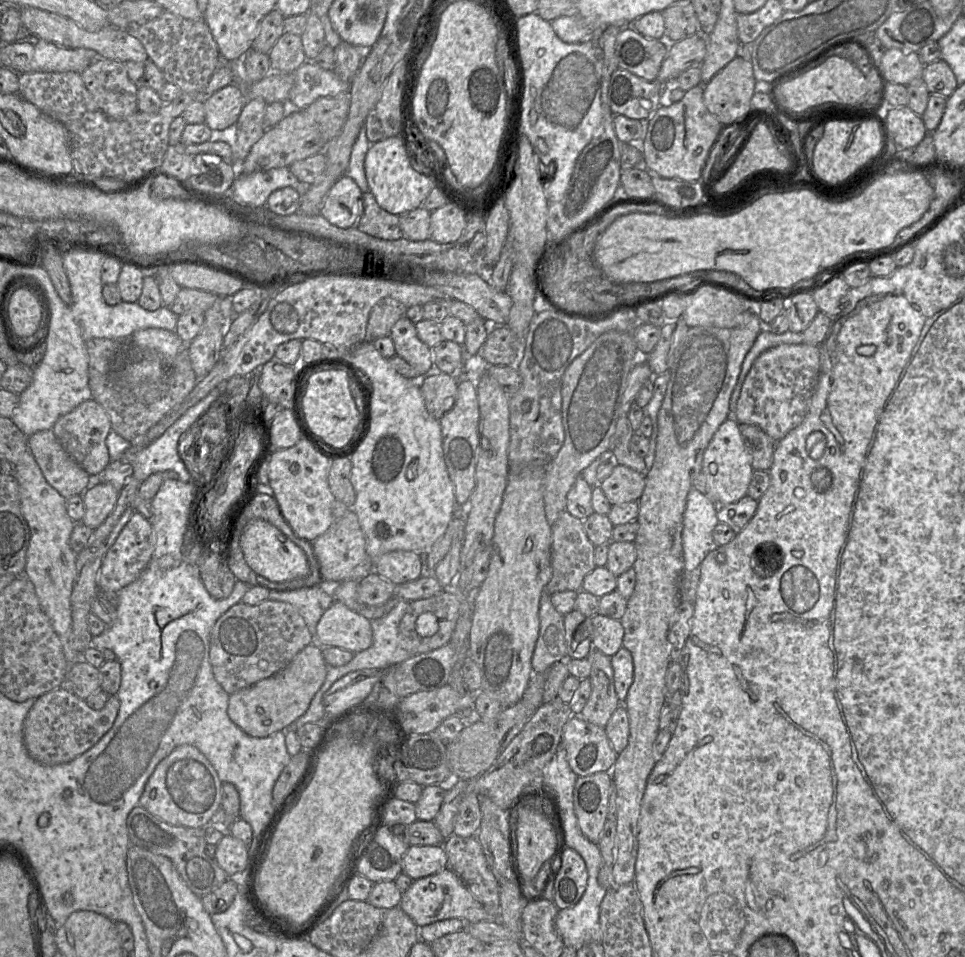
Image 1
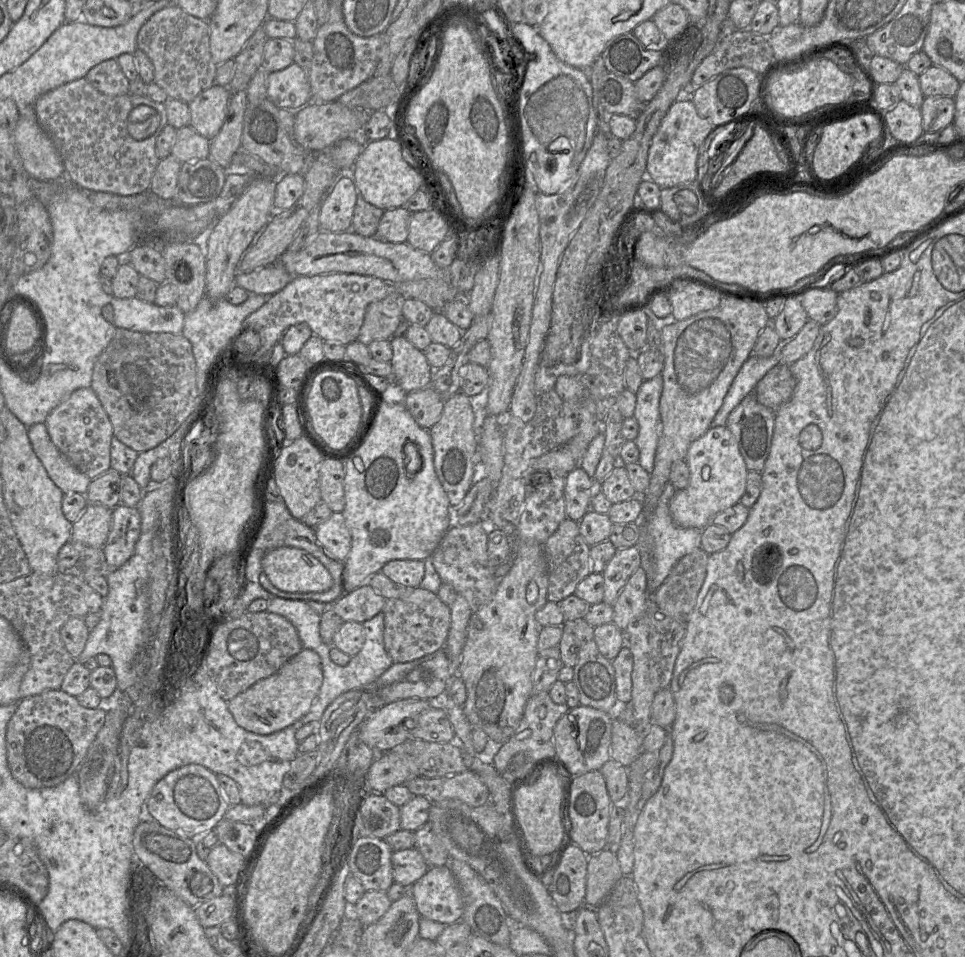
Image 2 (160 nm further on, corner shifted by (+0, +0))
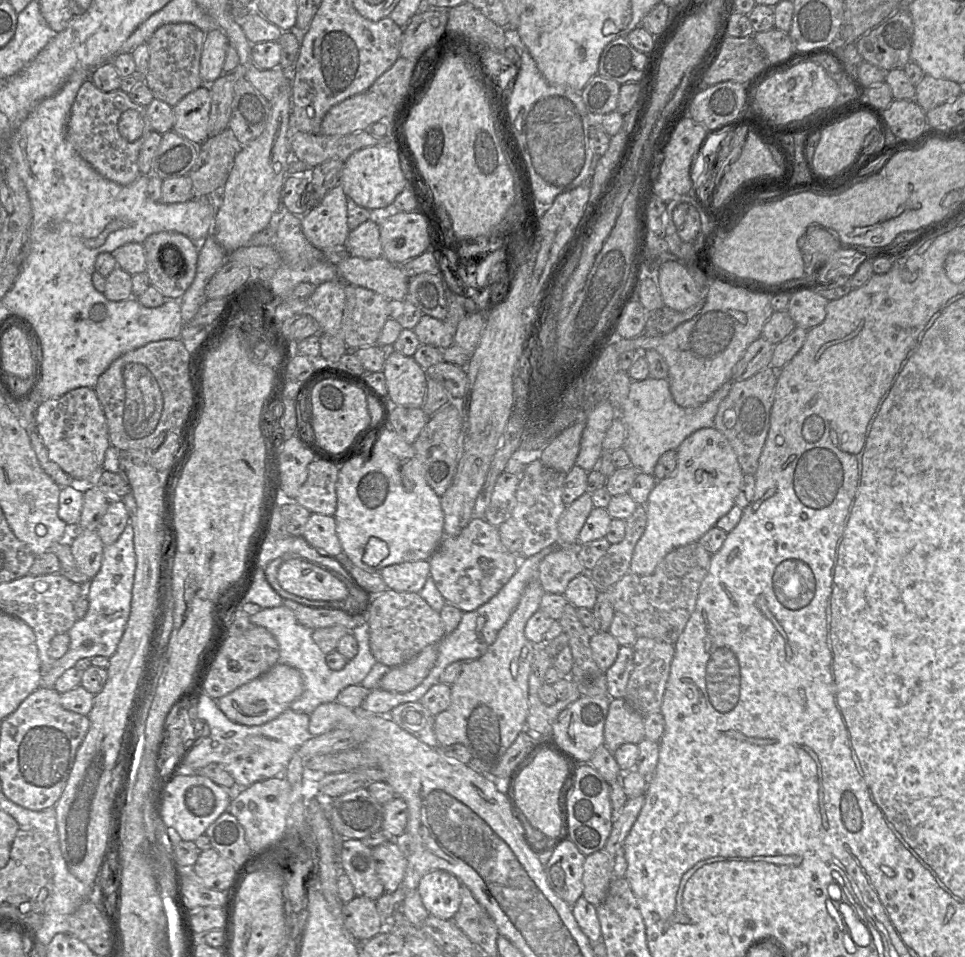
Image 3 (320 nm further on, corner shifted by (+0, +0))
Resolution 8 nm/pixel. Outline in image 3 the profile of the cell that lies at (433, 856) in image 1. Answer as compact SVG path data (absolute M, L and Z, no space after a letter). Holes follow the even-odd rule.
M393 840L373 848L372 853L376 873L383 883L385 892L393 893L404 879L408 859Z

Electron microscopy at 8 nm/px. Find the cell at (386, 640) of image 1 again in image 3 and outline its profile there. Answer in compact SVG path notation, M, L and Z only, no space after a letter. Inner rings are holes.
M284 604L274 608L264 608L249 617L252 625L266 628L279 645L278 663L297 669L303 679L303 692L291 705L295 712L310 715L319 705L336 701L338 694L346 687L359 685L377 663L369 643L369 626L364 623L351 631L358 643L358 653L348 660L343 669L335 671L326 663L326 655L318 648L312 639L312 629L301 625L294 612Z

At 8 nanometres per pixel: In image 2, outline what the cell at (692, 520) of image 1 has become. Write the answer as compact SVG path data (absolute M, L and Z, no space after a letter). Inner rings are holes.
M668 482L651 512L646 518L646 530L648 531L653 543L653 555L655 562L654 578L652 580L652 592L661 586L671 569L685 555L701 547L702 530L698 528L683 528L674 523L670 510L669 502L677 490Z

